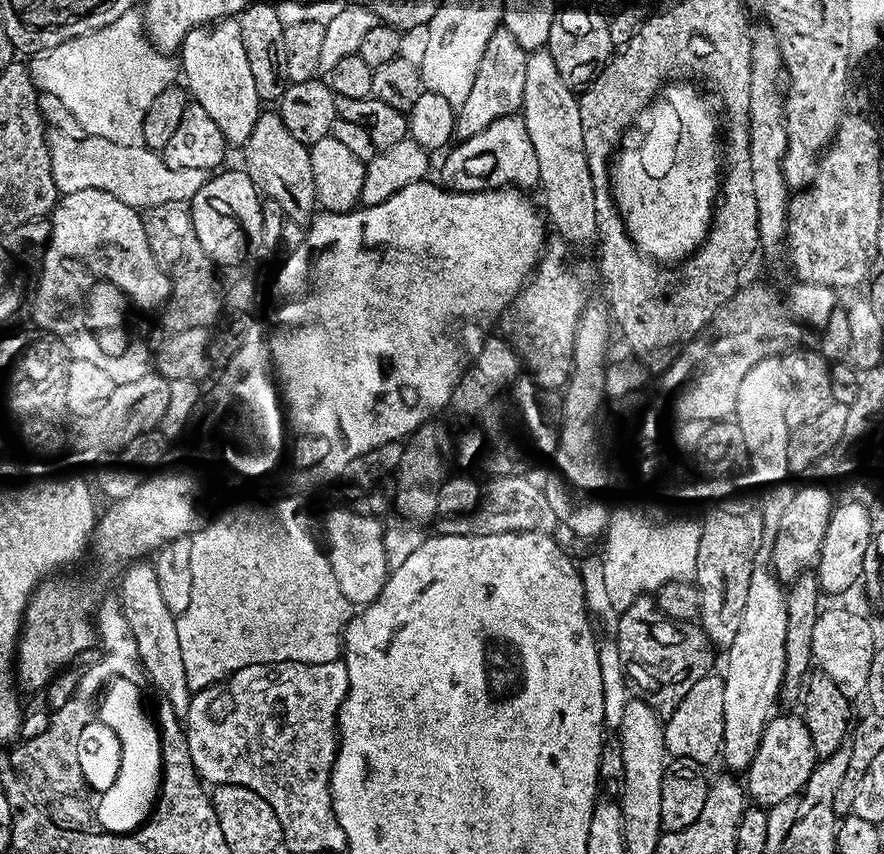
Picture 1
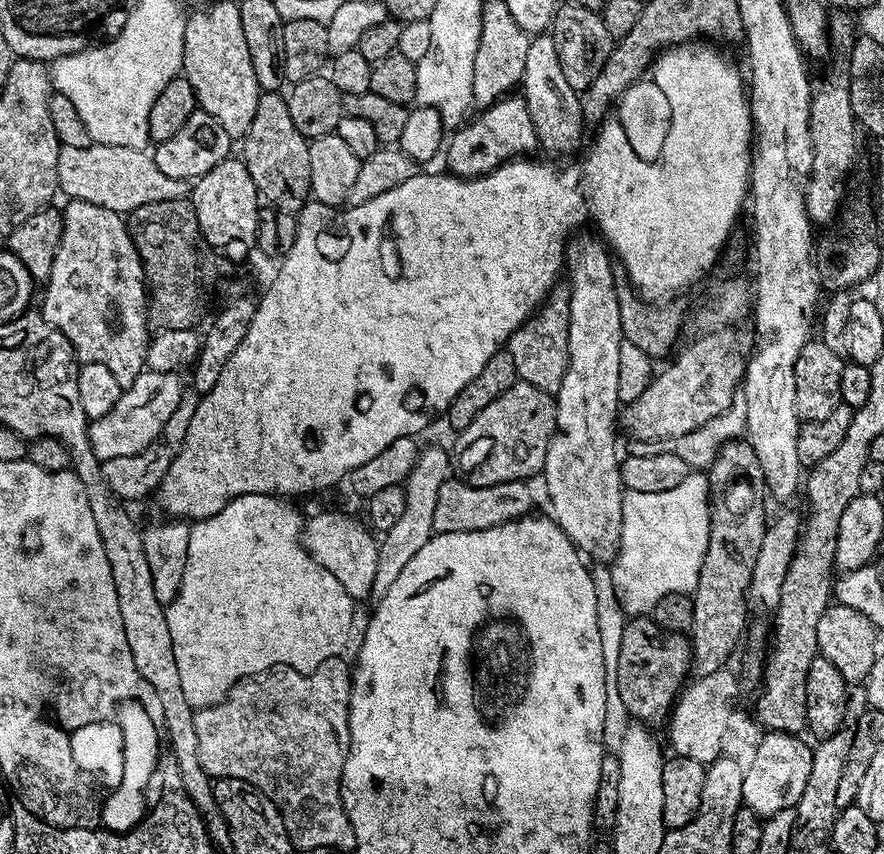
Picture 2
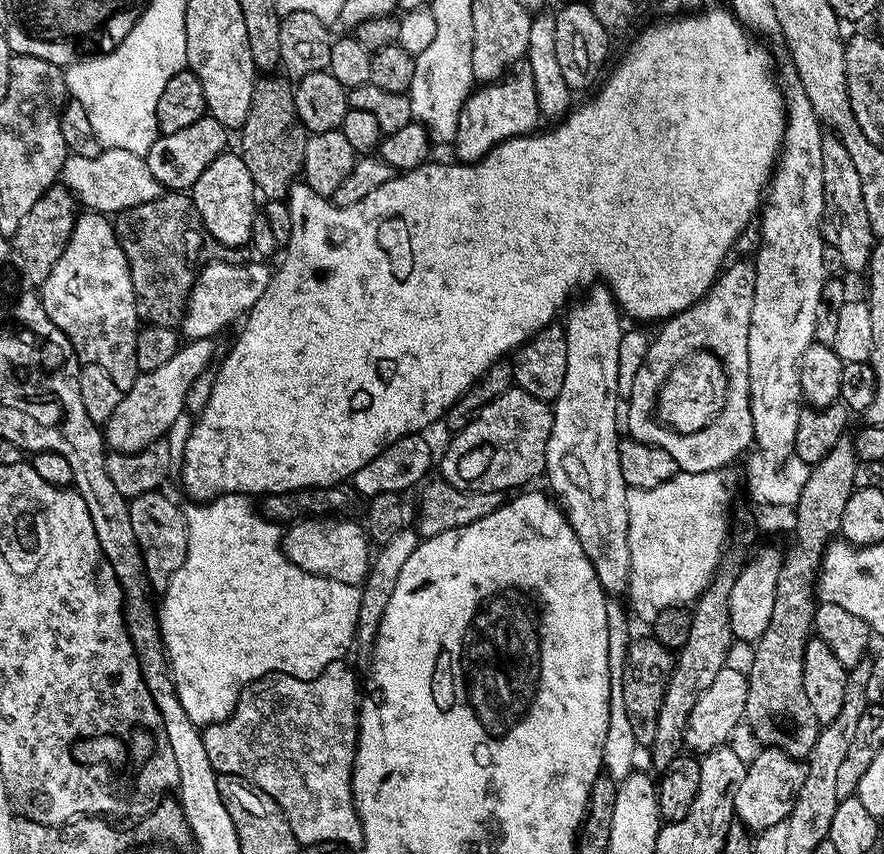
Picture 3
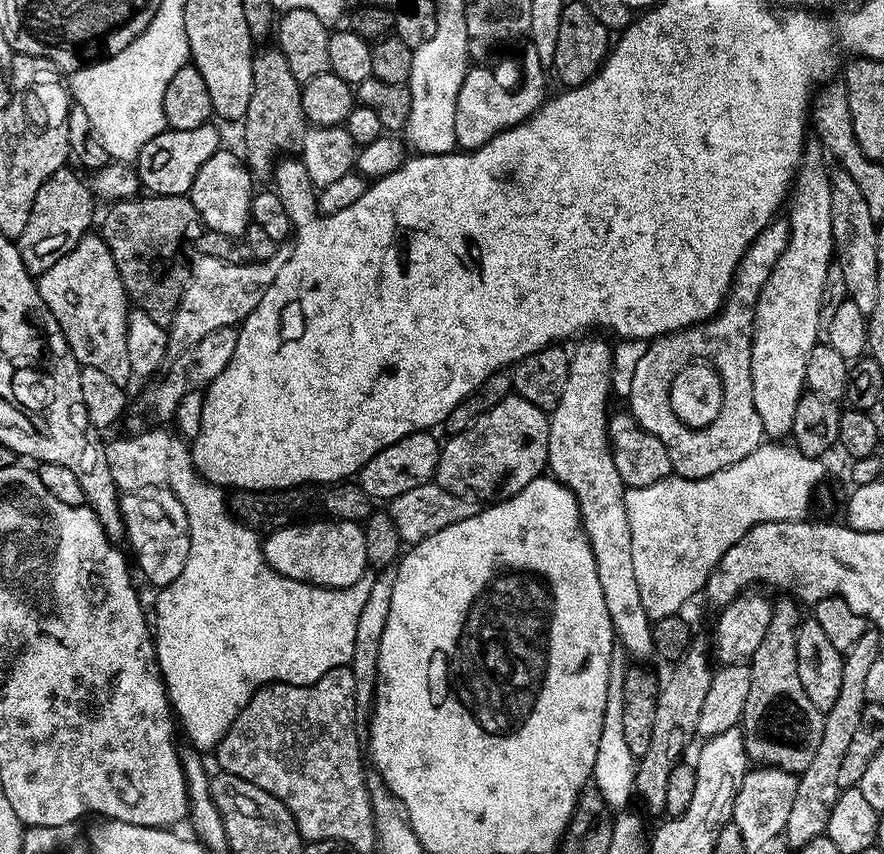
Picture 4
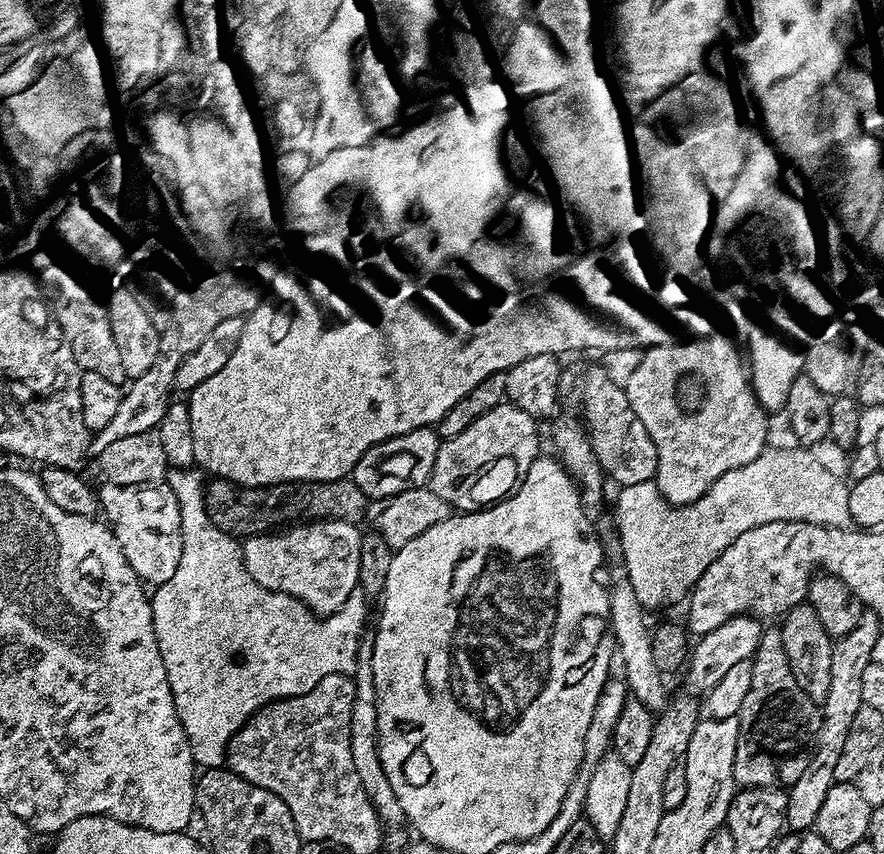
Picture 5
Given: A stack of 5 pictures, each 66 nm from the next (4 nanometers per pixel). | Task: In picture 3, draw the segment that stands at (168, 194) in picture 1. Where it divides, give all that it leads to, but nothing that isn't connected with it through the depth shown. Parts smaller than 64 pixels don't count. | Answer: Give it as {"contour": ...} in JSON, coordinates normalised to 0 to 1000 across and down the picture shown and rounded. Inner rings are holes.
{"contour":[[[118,173],[106,185],[93,185],[79,180],[68,200],[68,211],[71,219],[78,220],[81,228],[96,245],[119,251],[130,251],[148,242],[158,241],[161,238],[180,232],[183,226],[179,208],[174,208],[174,204],[170,204],[166,186],[156,180],[147,180],[147,176],[133,176],[132,173]]]}

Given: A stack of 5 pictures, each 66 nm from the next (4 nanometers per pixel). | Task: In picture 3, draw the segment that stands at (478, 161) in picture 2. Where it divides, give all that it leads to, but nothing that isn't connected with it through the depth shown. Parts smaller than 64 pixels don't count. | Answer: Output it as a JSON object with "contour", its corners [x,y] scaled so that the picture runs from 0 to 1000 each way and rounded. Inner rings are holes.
{"contour":[[[589,87],[580,94],[575,93],[567,91],[540,102],[523,124],[514,165],[515,186],[519,191],[537,192],[571,164],[598,158],[607,149],[606,141],[612,139],[612,133],[601,89]]]}

